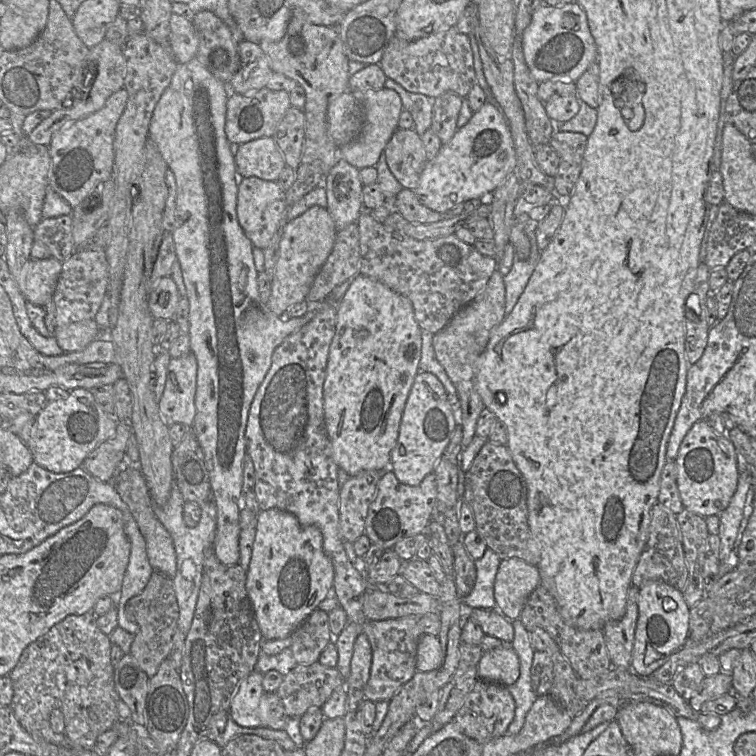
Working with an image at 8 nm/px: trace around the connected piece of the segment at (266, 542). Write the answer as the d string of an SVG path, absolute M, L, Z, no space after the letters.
M279 509L258 513L246 590L263 640L290 637L327 598L333 580L334 567L323 551L323 535L318 527L302 527L295 515Z

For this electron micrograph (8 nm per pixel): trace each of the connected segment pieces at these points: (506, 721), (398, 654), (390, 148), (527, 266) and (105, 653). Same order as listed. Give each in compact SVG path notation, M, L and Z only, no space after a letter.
M478 680L466 696L453 721L467 737L483 743L506 734L514 714L515 702L507 686Z
M410 615L403 618L365 621L362 624L352 622L346 624L334 643L338 652L338 661L335 668L344 681L350 675L350 663L355 640L361 633L364 633L372 649L370 677L364 688L364 697L372 702L390 701L417 672L417 646L423 634L419 626L420 617L421 615Z
M398 128L383 154L390 171L402 187L415 190L428 162L421 136L414 129Z
M526 221L524 224L524 231L531 243L529 258L521 260L515 253L511 270L506 275L503 275L506 314L509 314L515 307L539 260L541 251L538 248L535 235L537 223L536 221Z
M85 613L82 615L69 615L65 617L24 649L17 665L8 675L12 681L14 691L10 707L20 724L33 738L66 748L94 749L98 736L111 729L120 720L117 710L117 703L120 697L114 683L114 667L110 659L111 646L112 644L109 636L105 635L97 627L96 616L93 613Z

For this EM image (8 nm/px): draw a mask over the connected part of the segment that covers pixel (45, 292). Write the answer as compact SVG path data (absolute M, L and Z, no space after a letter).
M50 257L29 258L18 277L19 288L28 302L42 308L52 301L62 262Z

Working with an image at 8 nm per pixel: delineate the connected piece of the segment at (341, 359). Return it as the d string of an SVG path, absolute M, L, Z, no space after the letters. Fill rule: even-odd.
M357 274L349 280L351 280L351 282L348 289L337 303L336 330L329 349L326 378L323 385L323 407L325 425L331 443L333 459L340 469L344 470L348 475L354 476L362 471L387 470L390 465L391 451L396 445L403 409L414 378L419 372L422 330L415 319L412 305L407 298L392 291L382 282L369 276Z

